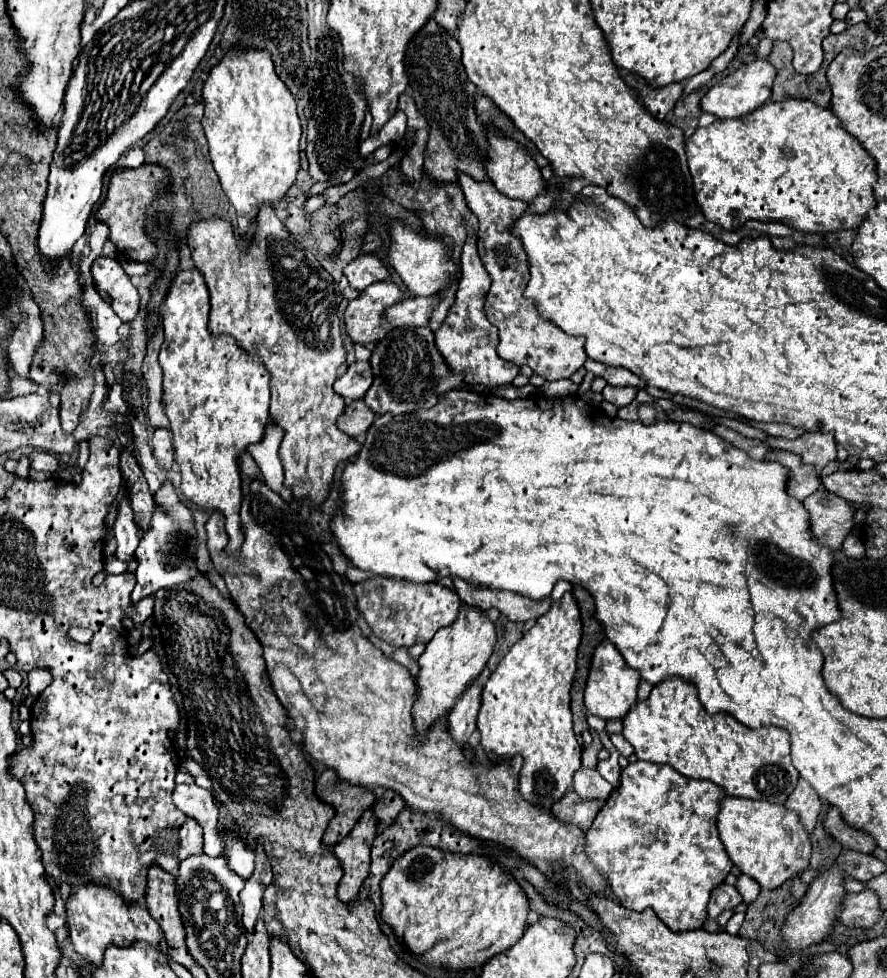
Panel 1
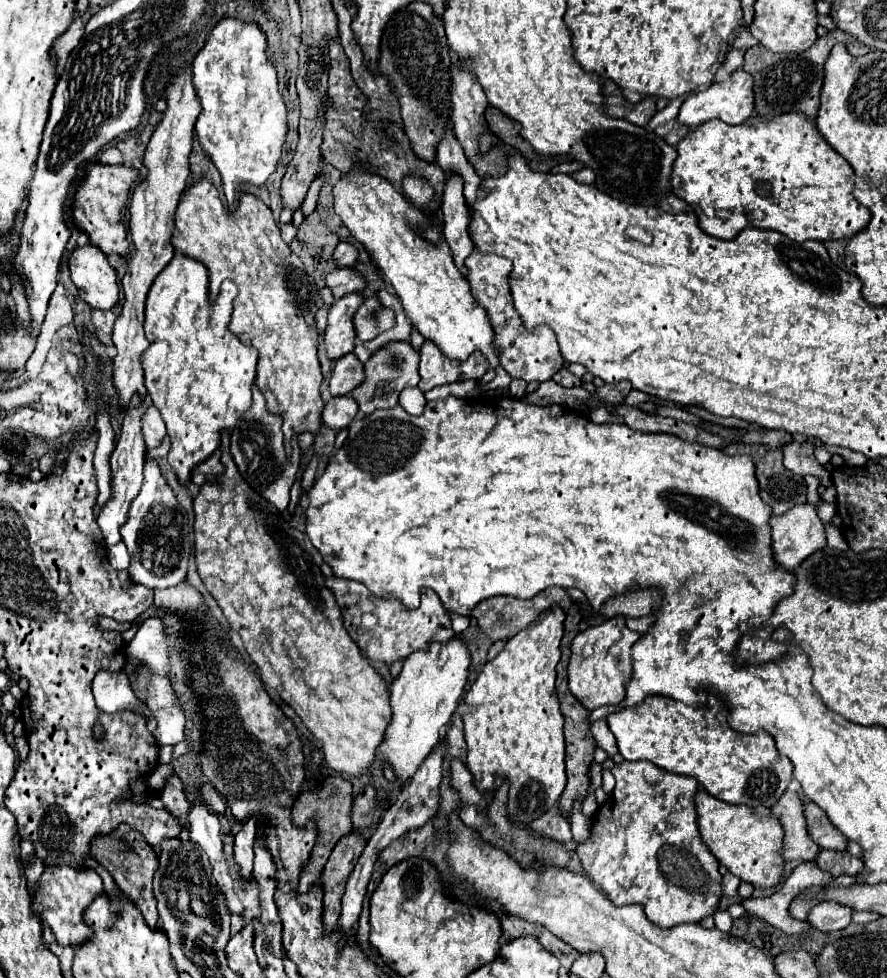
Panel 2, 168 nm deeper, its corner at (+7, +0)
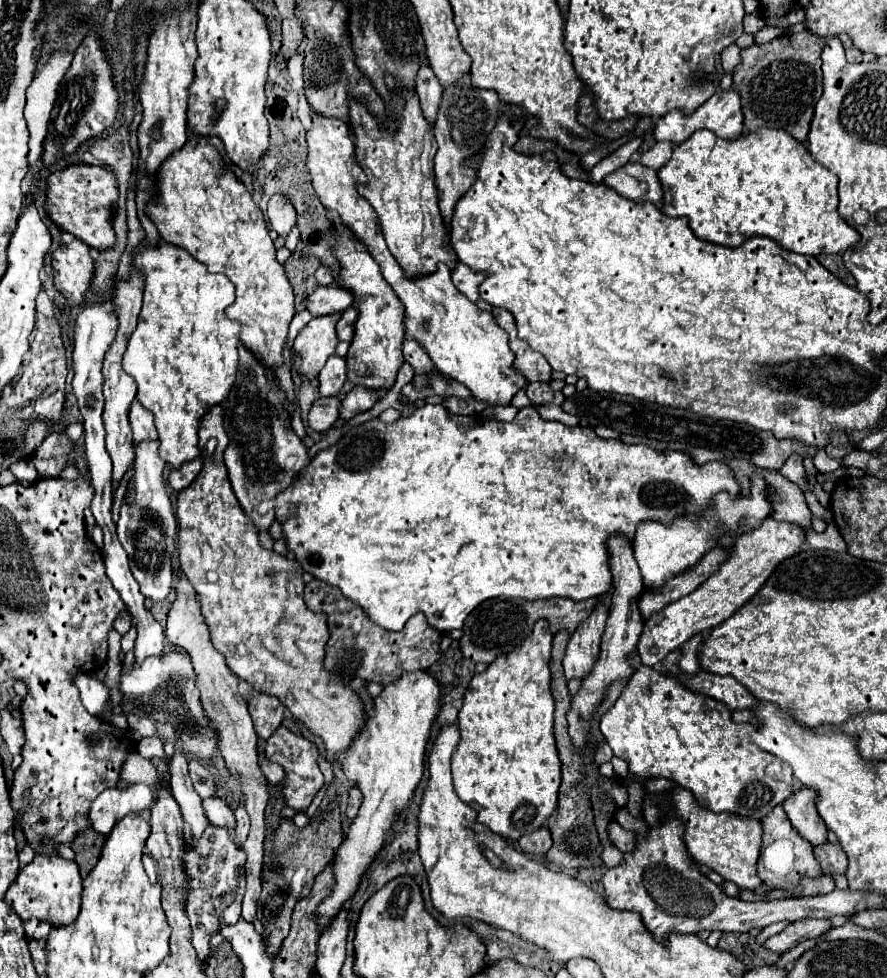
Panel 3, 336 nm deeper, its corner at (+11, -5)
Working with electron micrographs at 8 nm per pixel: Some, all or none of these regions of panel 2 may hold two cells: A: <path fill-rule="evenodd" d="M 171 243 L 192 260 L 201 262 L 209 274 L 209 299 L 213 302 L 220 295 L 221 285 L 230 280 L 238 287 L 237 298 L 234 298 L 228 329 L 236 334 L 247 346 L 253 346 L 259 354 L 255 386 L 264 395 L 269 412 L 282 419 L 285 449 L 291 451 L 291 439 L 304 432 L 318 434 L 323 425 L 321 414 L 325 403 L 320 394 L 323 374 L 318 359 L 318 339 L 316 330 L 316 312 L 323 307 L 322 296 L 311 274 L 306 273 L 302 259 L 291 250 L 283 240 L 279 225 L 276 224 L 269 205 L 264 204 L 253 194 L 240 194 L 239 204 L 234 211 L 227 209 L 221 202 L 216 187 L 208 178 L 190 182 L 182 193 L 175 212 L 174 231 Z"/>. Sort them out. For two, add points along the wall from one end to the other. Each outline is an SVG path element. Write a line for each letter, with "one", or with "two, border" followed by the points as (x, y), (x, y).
A: one

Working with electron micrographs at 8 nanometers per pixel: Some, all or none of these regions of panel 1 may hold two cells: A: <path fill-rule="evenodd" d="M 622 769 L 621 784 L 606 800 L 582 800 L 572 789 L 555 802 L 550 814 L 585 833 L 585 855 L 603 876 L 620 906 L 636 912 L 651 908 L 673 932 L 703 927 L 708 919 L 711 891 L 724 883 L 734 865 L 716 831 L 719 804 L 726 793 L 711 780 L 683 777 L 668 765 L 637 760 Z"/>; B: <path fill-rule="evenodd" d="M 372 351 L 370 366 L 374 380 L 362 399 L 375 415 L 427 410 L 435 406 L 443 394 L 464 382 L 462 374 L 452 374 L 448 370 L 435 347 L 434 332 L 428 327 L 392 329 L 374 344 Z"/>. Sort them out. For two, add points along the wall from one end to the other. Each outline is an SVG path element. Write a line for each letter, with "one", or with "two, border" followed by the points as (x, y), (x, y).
A: two, border (606, 800), (595, 817), (585, 833)
B: one

